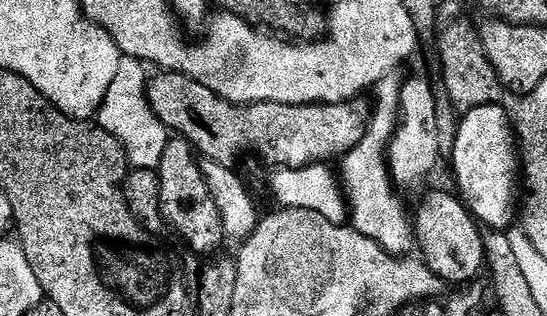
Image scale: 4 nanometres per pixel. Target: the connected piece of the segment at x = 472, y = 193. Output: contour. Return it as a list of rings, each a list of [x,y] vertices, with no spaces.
[[[496,104],[491,106],[478,106],[477,108],[473,108],[472,111],[469,111],[467,114],[462,115],[458,120],[459,122],[459,131],[455,134],[455,147],[451,150],[451,162],[455,165],[455,182],[459,185],[458,193],[461,195],[462,201],[465,203],[468,210],[471,211],[472,215],[484,227],[490,228],[492,231],[495,232],[503,232],[508,229],[512,225],[511,217],[516,217],[517,214],[517,202],[515,206],[515,181],[520,181],[521,178],[521,154],[520,151],[517,149],[517,139],[515,136],[515,132],[513,129],[513,118],[510,113],[507,114],[505,111],[502,110],[502,105]]]

